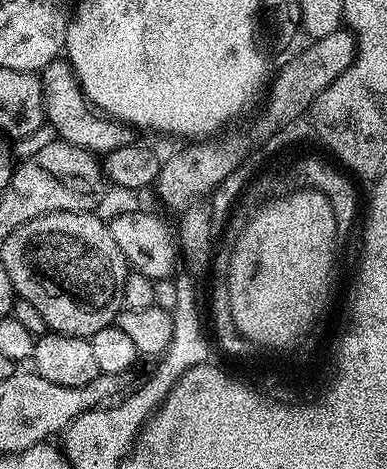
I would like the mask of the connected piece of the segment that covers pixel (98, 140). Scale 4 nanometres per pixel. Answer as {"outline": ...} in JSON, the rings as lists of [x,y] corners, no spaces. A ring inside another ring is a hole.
{"outline":[[[58,60],[47,64],[45,69],[40,71],[39,77],[43,88],[45,121],[55,128],[60,141],[75,144],[75,148],[90,150],[98,156],[107,155],[115,148],[123,148],[134,141],[134,131],[130,127],[102,116],[89,105],[68,61]]]}

